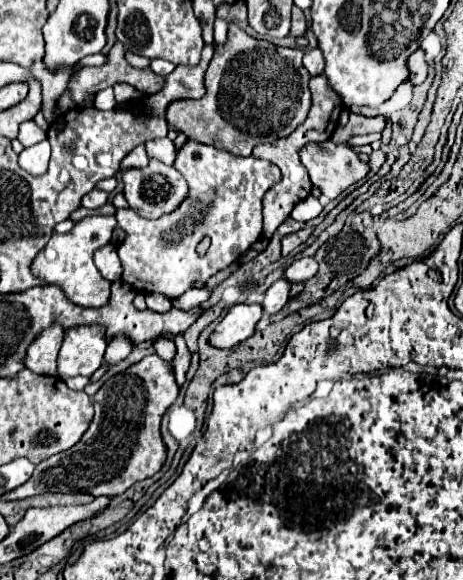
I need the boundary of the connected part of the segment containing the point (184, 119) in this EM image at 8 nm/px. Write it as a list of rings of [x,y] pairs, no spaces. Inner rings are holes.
[[[238,25],[228,27],[228,41],[224,45],[214,45],[214,57],[206,71],[206,95],[202,99],[182,99],[172,101],[166,107],[166,119],[170,129],[180,129],[188,139],[210,143],[218,149],[224,149],[238,157],[252,155],[252,149],[260,143],[272,143],[280,137],[290,135],[310,111],[310,91],[308,79],[310,73],[302,65],[302,49],[278,47],[268,41],[258,41],[242,31]]]

